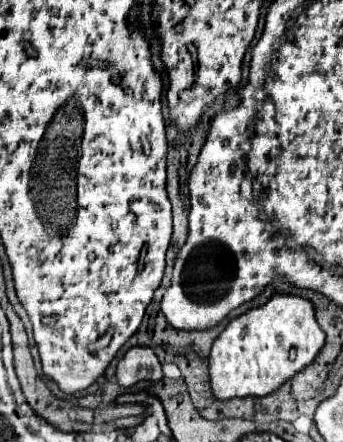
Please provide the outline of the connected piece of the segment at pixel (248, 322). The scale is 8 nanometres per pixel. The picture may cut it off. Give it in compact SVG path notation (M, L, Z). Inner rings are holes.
M273 295L267 305L251 309L245 315L233 319L215 339L209 355L213 395L219 401L227 401L233 397L265 397L269 393L275 393L295 373L311 365L319 355L319 351L323 349L323 345L325 345L325 331L315 321L311 301L293 295Z

